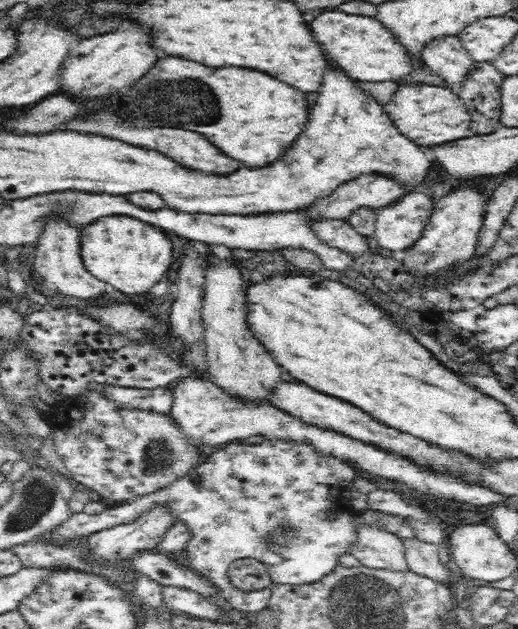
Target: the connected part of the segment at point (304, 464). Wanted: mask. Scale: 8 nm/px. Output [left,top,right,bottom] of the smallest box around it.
[52,438,382,611]

